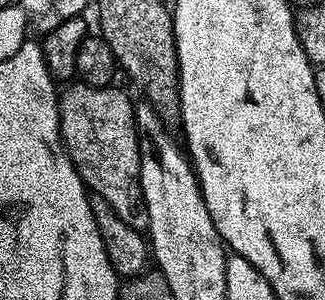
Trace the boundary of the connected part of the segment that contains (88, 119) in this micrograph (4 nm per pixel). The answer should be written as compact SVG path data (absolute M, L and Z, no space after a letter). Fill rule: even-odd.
M77 81L69 86L73 85L66 91L64 88L59 95L61 141L65 144L65 152L92 194L103 197L131 229L148 232L149 214L141 188L134 100L129 100L128 93L120 91L117 85L88 87Z

